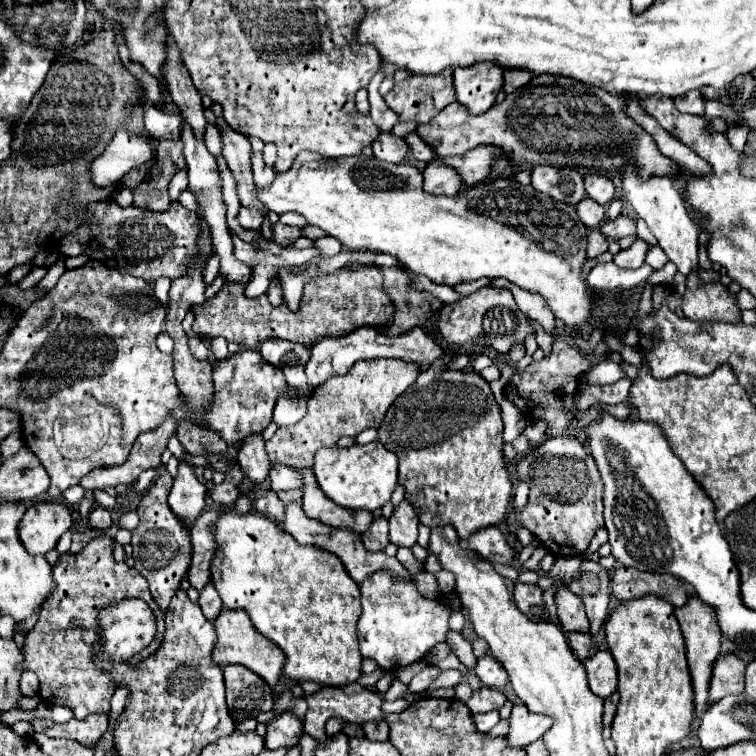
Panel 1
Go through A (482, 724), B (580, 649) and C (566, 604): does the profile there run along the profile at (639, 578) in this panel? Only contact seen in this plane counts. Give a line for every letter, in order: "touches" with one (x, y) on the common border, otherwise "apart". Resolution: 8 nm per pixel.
A: apart
B: apart
C: apart

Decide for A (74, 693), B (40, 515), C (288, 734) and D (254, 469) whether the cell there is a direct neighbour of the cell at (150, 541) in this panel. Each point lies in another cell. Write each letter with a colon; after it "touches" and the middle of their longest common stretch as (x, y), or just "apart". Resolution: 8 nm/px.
A: touches (145, 579)
B: apart
C: apart
D: apart

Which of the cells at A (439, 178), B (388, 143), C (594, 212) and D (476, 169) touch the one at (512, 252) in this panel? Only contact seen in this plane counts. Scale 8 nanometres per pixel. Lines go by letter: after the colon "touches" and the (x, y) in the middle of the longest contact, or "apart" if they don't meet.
A: touches (435, 194)
B: touches (386, 161)
C: touches (580, 219)
D: touches (475, 185)

